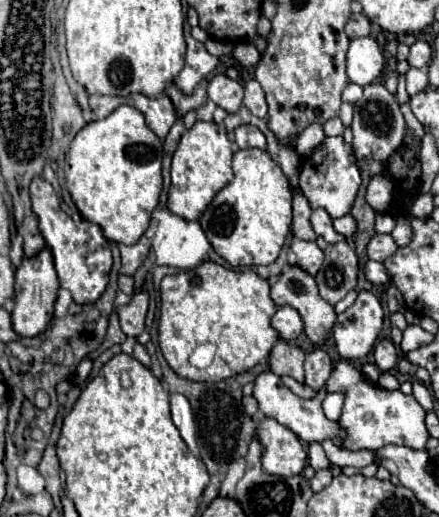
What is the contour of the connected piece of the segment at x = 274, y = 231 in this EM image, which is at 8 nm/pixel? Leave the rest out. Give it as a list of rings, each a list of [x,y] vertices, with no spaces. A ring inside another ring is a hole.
[[[239,149],[233,155],[235,179],[221,189],[199,219],[209,243],[233,267],[271,265],[291,231],[291,189],[281,167],[263,149]]]

